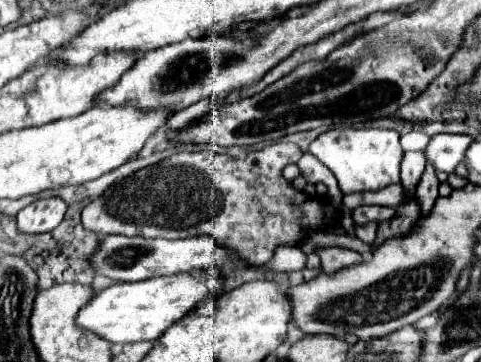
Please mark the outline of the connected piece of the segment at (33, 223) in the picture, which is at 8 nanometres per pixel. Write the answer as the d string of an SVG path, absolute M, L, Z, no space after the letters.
M46 198L32 202L16 216L16 228L22 234L42 234L52 232L64 218L66 204L60 198Z

